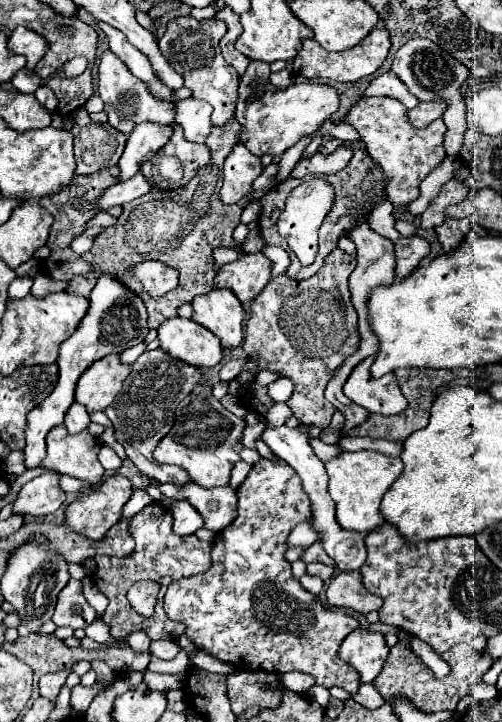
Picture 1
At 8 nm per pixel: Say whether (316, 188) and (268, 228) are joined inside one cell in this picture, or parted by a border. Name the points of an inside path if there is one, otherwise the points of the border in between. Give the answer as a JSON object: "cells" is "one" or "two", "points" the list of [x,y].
{"cells":"two","points":[[288,250],[288,243],[285,243],[285,238],[282,238],[278,232],[278,218],[284,211],[288,194],[296,186],[302,184],[304,179]]}

